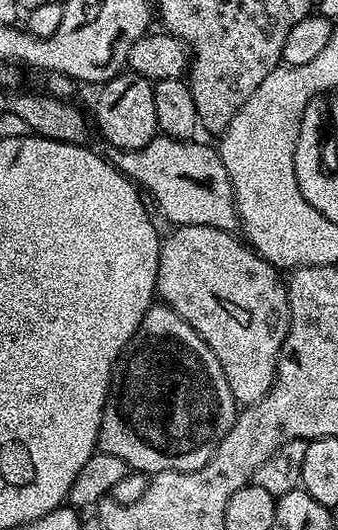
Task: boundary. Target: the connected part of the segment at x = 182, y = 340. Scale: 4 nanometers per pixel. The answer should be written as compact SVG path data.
M164 302L147 310L139 330L129 339L116 368L109 397L103 410L101 429L97 435L100 451L123 458L130 470L156 474L199 470L215 454L219 442L237 420L239 405L223 378L219 358L211 354L207 342L191 330L189 323Z

